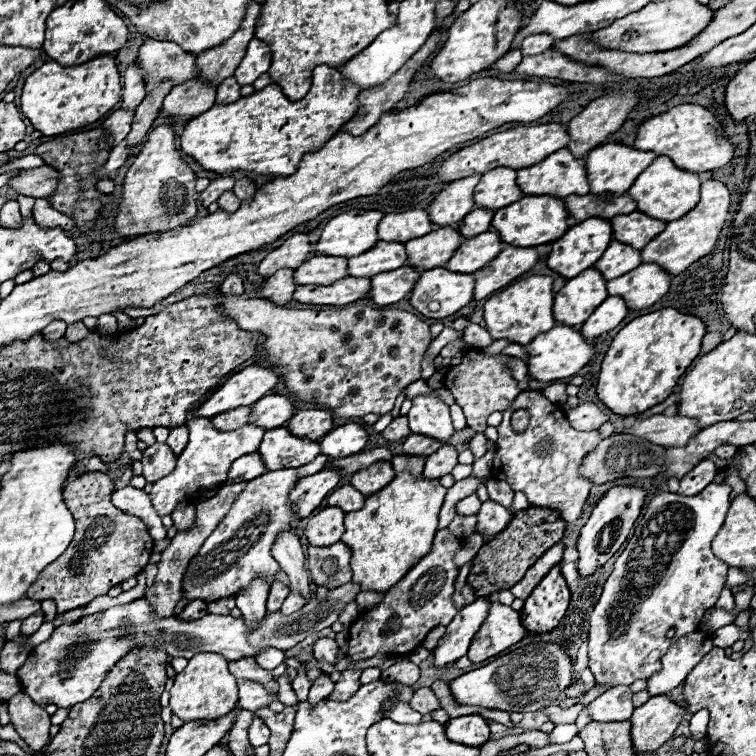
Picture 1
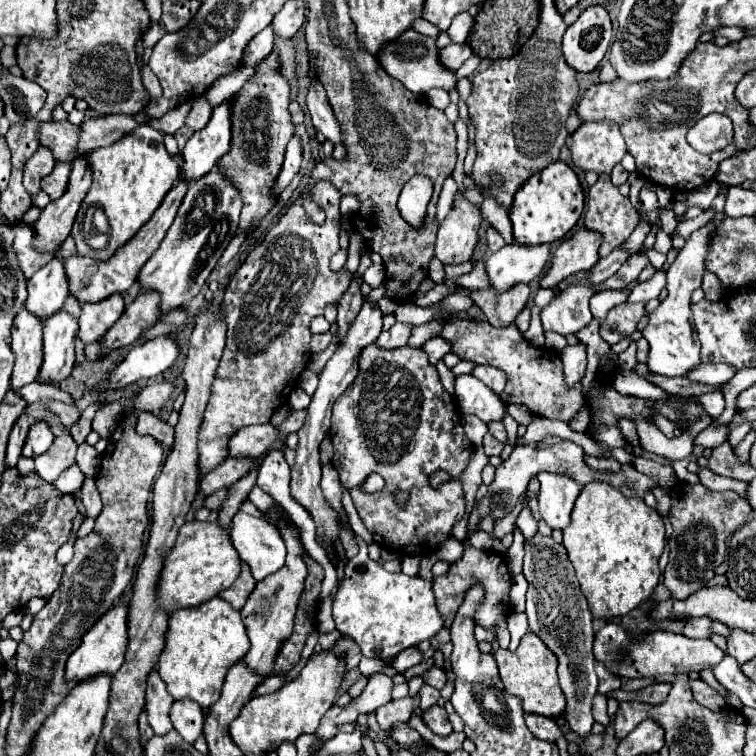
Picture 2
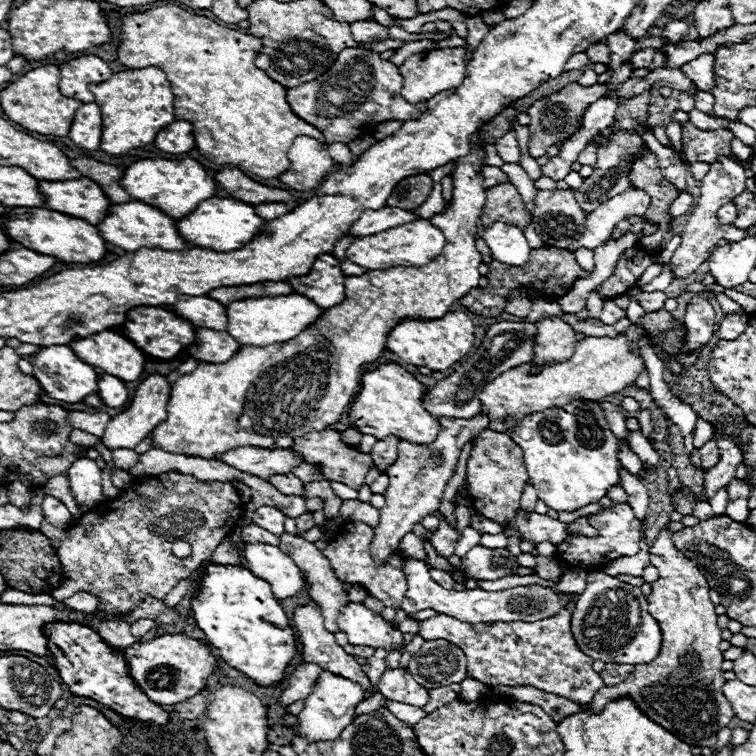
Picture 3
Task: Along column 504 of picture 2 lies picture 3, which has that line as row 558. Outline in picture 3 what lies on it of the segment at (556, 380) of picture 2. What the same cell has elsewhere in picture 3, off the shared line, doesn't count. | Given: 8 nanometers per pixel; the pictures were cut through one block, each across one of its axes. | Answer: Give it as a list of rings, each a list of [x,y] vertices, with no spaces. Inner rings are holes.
[[[346,522],[344,528],[340,530],[340,534],[328,544],[324,552],[324,556],[328,558],[334,574],[342,580],[342,582],[350,582],[350,584],[358,584],[362,586],[370,596],[378,598],[384,606],[400,606],[404,600],[404,594],[408,590],[408,582],[406,582],[406,574],[402,570],[404,560],[402,556],[396,552],[388,558],[386,564],[376,564],[372,554],[370,554],[370,546],[372,546],[372,538],[374,538],[374,528],[370,528],[364,522]]]

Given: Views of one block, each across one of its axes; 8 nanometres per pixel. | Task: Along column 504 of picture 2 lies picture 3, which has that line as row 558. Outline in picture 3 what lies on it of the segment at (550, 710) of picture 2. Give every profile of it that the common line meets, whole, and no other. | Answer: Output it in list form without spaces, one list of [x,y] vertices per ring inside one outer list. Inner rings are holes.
[[[662,528],[658,538],[650,546],[650,562],[658,568],[660,578],[652,584],[648,596],[648,612],[660,622],[662,630],[662,650],[650,664],[638,664],[634,672],[616,686],[602,686],[592,702],[592,710],[602,710],[604,702],[630,696],[640,704],[644,714],[654,722],[672,730],[676,738],[688,742],[690,746],[716,746],[716,736],[722,728],[730,724],[734,712],[722,694],[724,670],[720,652],[720,628],[718,614],[708,596],[708,580],[702,570],[686,558],[672,542],[672,532]]]

